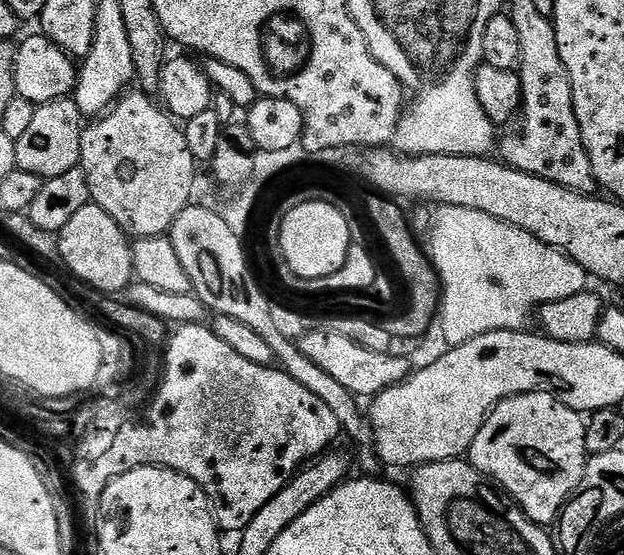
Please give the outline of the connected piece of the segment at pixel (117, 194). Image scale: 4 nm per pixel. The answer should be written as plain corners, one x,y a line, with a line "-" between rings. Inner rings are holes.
123,93
105,114
93,119
83,129
80,168
86,174
93,205
104,208
126,235
137,240
165,235
180,212
191,205
196,163
192,152
188,152
183,127
148,95
130,93

